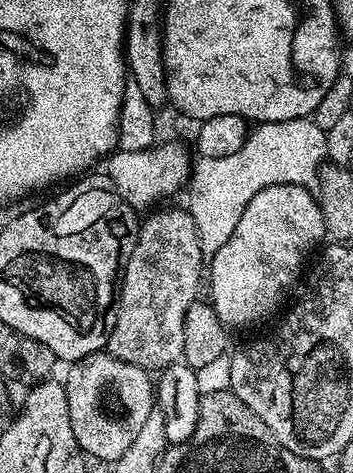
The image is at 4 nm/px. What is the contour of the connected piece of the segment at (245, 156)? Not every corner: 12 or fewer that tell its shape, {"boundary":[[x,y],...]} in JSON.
{"boundary":[[268,121],[195,160],[188,212],[203,260],[266,186],[313,188],[326,130]]}

